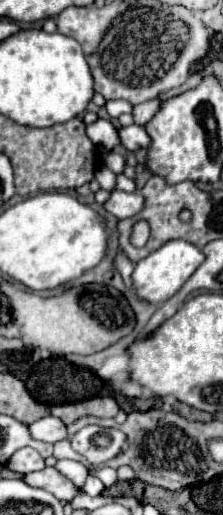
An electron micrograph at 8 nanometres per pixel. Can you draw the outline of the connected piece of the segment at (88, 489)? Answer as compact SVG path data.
M87 477L87 481L85 481L85 485L81 487L81 491L83 493L87 493L87 495L91 495L91 497L97 497L97 495L101 495L103 493L103 483L99 481L99 479L95 479L95 477Z

